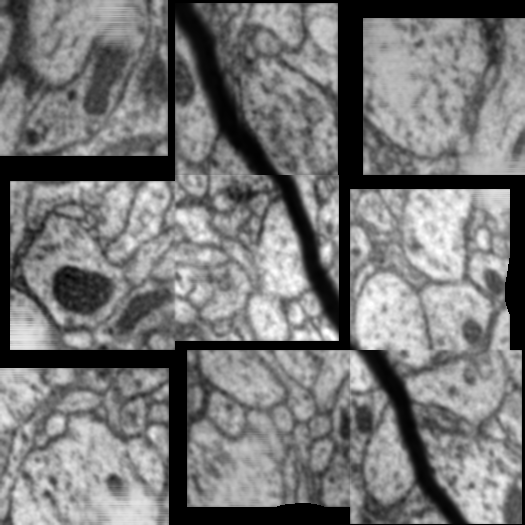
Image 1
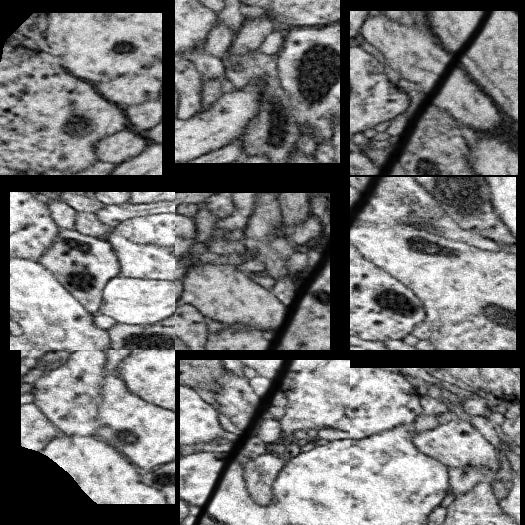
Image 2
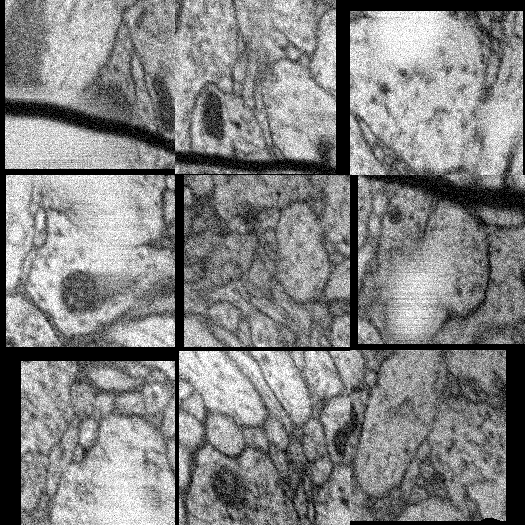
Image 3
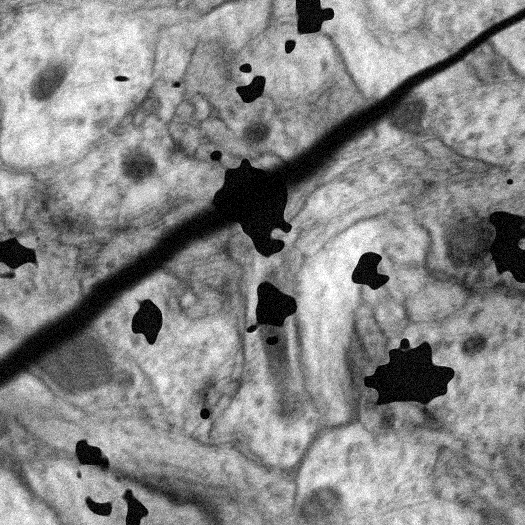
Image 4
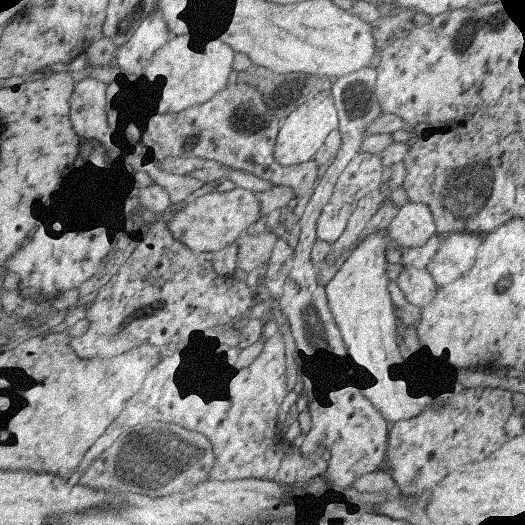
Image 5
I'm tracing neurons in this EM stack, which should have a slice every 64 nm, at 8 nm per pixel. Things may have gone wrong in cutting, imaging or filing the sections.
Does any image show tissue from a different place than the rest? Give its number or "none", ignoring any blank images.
none

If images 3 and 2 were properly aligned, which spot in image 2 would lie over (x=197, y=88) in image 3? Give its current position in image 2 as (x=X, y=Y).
(x=424, y=307)

